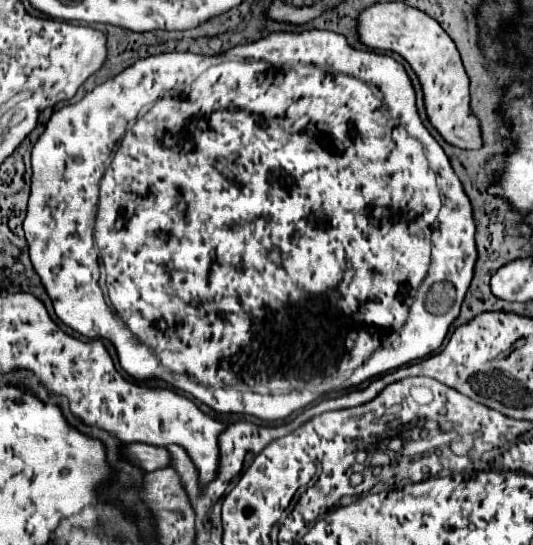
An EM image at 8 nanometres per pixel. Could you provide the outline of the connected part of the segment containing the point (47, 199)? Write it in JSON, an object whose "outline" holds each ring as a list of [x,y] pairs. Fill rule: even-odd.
{"outline":[[[313,29],[303,33],[273,33],[257,43],[237,45],[217,57],[203,57],[193,53],[163,53],[163,55],[141,59],[129,69],[125,69],[123,73],[97,85],[79,103],[71,103],[57,109],[51,115],[45,133],[39,137],[39,141],[33,147],[31,165],[33,165],[31,197],[29,197],[29,211],[23,229],[29,243],[33,267],[41,277],[41,283],[45,285],[49,299],[53,301],[57,317],[67,327],[89,339],[109,340],[115,345],[120,366],[133,379],[137,381],[153,379],[153,377],[163,379],[169,385],[187,391],[189,395],[209,405],[217,413],[243,413],[243,415],[259,417],[265,422],[283,420],[293,411],[303,409],[315,399],[323,397],[323,393],[361,385],[371,377],[383,375],[387,371],[407,365],[409,361],[417,361],[433,353],[443,343],[449,325],[457,319],[463,297],[473,279],[477,249],[475,249],[475,223],[473,223],[471,203],[463,193],[461,181],[451,169],[447,155],[443,155],[439,143],[431,141],[429,131],[423,127],[419,119],[419,113],[415,109],[415,91],[411,87],[411,79],[405,67],[389,55],[375,55],[373,51],[353,49],[347,45],[343,35],[337,35],[333,31]],[[363,81],[375,85],[377,95],[387,97],[387,109],[383,109],[383,101],[375,97],[375,89],[363,85]],[[437,173],[443,179],[439,187],[437,187]],[[99,185],[105,187],[105,191],[109,193],[113,189],[111,195],[115,197],[111,203],[109,201],[103,203]],[[95,191],[99,195],[99,201],[89,201],[91,193]],[[99,261],[103,261],[105,265],[109,301],[115,309],[107,303],[99,286],[99,265],[101,265]],[[303,391],[311,391],[315,395],[291,395]]]}

